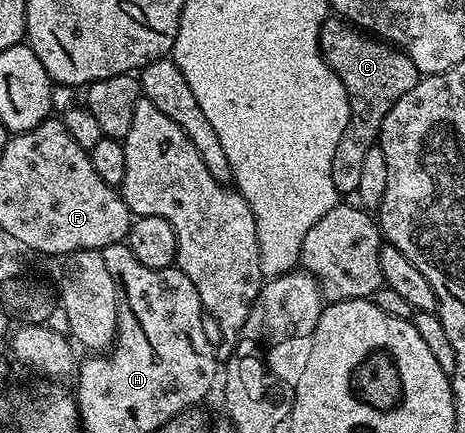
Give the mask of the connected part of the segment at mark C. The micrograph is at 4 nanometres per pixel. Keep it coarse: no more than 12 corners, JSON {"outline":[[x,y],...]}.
{"outline":[[328,16],[319,50],[351,114],[335,186],[356,192],[385,115],[420,79],[409,55]]}

